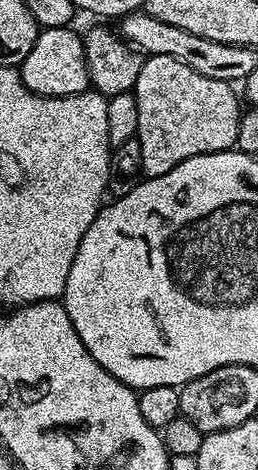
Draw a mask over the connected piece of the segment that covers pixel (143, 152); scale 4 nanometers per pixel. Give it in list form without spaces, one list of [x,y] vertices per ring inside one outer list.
[[[149,55],[133,87],[138,108],[141,172],[159,177],[196,155],[224,153],[238,144],[238,97],[228,81],[208,79],[172,55]]]

